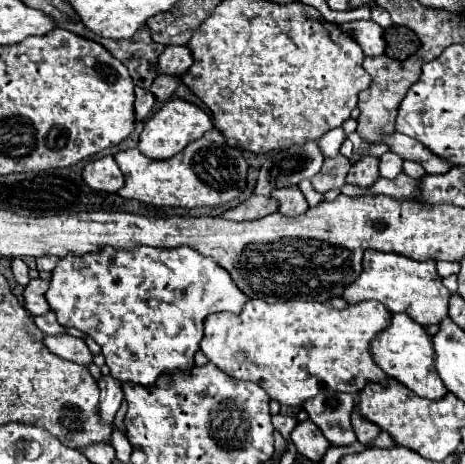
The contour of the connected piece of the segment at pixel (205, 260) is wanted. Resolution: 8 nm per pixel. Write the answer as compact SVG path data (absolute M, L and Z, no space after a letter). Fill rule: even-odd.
M143 247L131 251L103 249L103 253L83 257L63 257L53 269L47 295L47 301L61 325L75 327L101 345L105 363L117 381L135 381L141 385L153 385L159 373L191 369L193 355L199 351L199 343L203 339L205 317L219 311L239 313L247 303L247 297L231 281L227 271L219 269L219 265L215 265L209 257L195 253L191 247Z

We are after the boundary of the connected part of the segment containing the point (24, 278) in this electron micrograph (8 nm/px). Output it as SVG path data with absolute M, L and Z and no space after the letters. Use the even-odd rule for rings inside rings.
M13 259L11 267L13 267L13 273L15 273L15 279L17 279L17 283L21 283L21 285L27 285L27 283L31 281L31 277L29 277L29 267L23 263L23 259Z

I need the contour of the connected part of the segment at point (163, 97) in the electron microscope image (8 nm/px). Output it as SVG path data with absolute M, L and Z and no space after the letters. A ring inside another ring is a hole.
M157 75L149 91L157 97L157 101L167 101L173 95L179 81L181 81L181 75Z

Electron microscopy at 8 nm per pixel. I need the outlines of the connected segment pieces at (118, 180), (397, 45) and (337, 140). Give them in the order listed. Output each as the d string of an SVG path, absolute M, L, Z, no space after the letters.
M111 155L89 161L83 169L83 181L95 191L117 193L123 187L123 173Z
M389 27L383 31L385 41L387 41L387 55L395 57L395 59L407 59L411 53L415 53L419 49L419 39L415 37L413 31L405 29L405 27Z
M339 127L339 129L333 129L331 133L327 133L325 137L321 137L317 143L319 143L319 149L325 157L335 157L339 153L339 147L343 141L345 141L345 133Z

